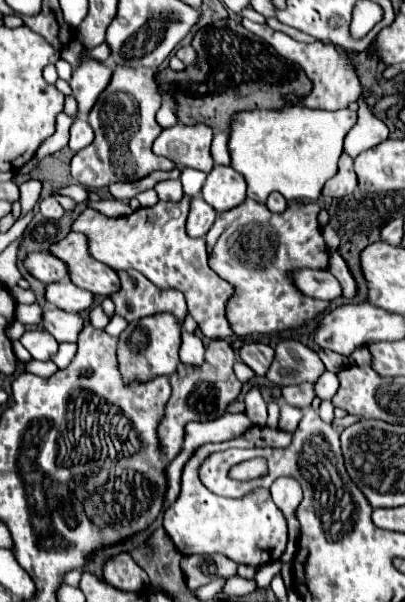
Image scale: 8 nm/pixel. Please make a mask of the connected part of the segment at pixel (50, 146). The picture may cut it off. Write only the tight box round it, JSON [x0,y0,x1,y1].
[37,112,79,160]

